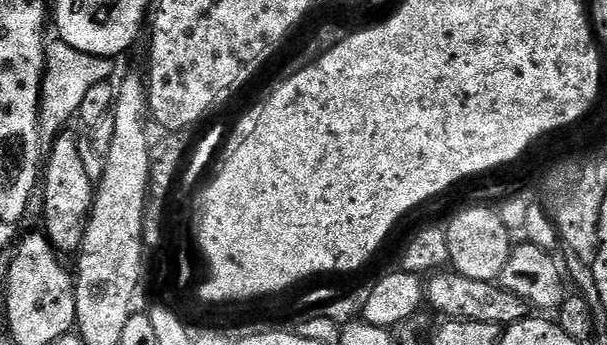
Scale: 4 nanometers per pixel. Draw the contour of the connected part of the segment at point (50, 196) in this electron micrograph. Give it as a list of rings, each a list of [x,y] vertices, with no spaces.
[[[61,132],[51,139],[46,150],[46,161],[42,166],[42,190],[44,186],[44,227],[43,233],[52,244],[53,251],[61,255],[75,255],[84,239],[88,216],[92,212],[94,184],[87,174],[81,153],[78,152],[77,135]]]

